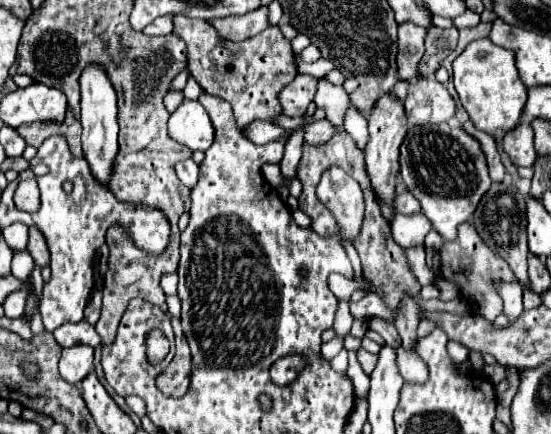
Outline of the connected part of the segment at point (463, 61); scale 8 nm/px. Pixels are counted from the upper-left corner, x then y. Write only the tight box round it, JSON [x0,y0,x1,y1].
[452,39,526,135]

